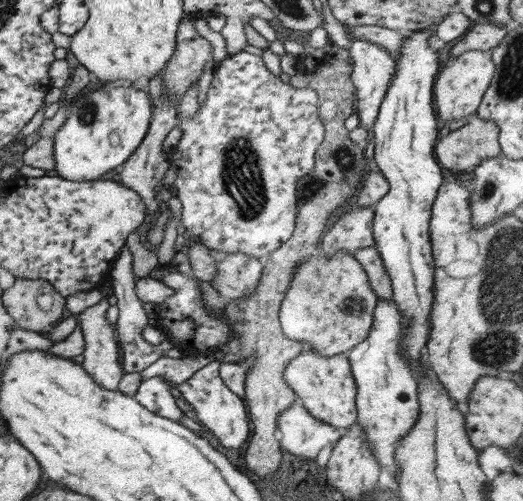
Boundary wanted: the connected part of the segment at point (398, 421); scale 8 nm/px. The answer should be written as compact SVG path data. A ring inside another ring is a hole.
M376 298L373 321L367 336L348 349L346 355L356 385L356 422L366 432L377 466L389 467L396 480L397 463L393 459L396 442L414 425L418 415L417 378L401 356L399 341L403 335L403 316L392 298Z

